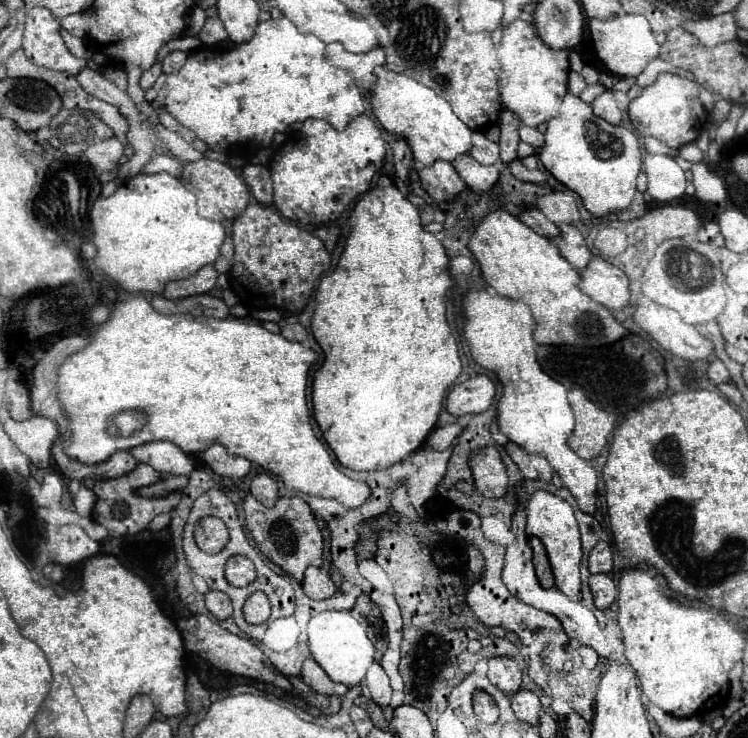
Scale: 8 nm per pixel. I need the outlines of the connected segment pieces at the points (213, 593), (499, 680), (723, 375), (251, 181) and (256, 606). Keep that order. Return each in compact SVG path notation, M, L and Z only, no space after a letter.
M210 590L206 594L206 608L210 610L210 614L218 620L224 620L228 616L232 616L232 604L230 604L230 598L220 592L220 590Z
M494 656L488 660L488 678L504 692L516 692L522 684L522 670L512 656Z
M710 358L710 360L708 360L708 378L710 378L714 384L728 380L728 370L724 368L724 364L722 364L718 358Z
M246 166L244 170L244 182L250 186L254 198L262 204L272 204L274 194L272 194L272 180L270 180L270 170L264 166Z
M252 592L244 602L244 618L250 624L260 624L270 618L270 600L264 592Z

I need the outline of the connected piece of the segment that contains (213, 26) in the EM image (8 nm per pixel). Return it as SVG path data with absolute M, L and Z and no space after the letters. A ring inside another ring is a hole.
M208 18L208 22L204 24L204 28L200 30L200 40L206 42L206 44L214 44L214 42L220 42L220 40L226 40L228 38L228 32L224 28L224 24L218 20L218 18Z

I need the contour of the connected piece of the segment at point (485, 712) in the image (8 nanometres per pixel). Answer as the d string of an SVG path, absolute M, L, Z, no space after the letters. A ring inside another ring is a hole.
M476 690L472 694L472 706L474 706L474 714L482 720L482 722L494 722L498 718L498 706L494 704L494 698L486 692L486 690Z

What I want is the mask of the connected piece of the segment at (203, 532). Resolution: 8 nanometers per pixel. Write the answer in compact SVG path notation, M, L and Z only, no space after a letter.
M204 516L196 522L194 540L202 552L214 554L226 546L228 530L222 524L222 520L218 520L218 516Z

